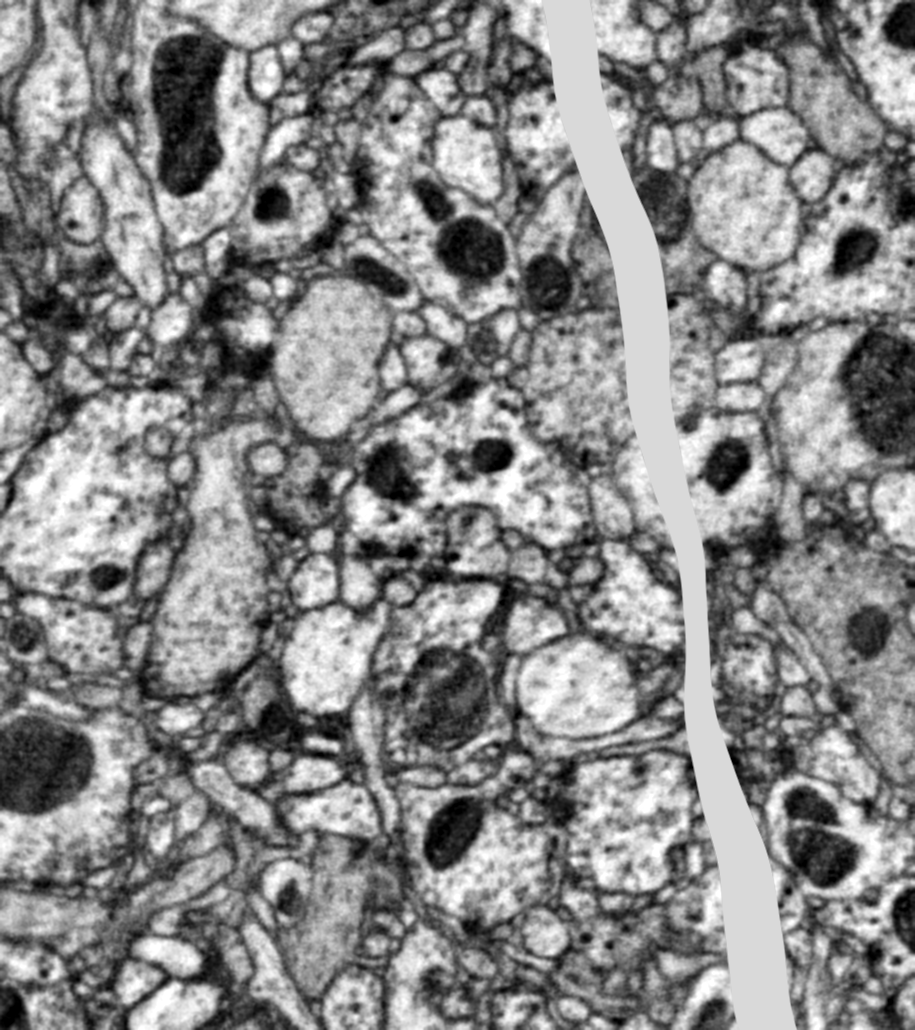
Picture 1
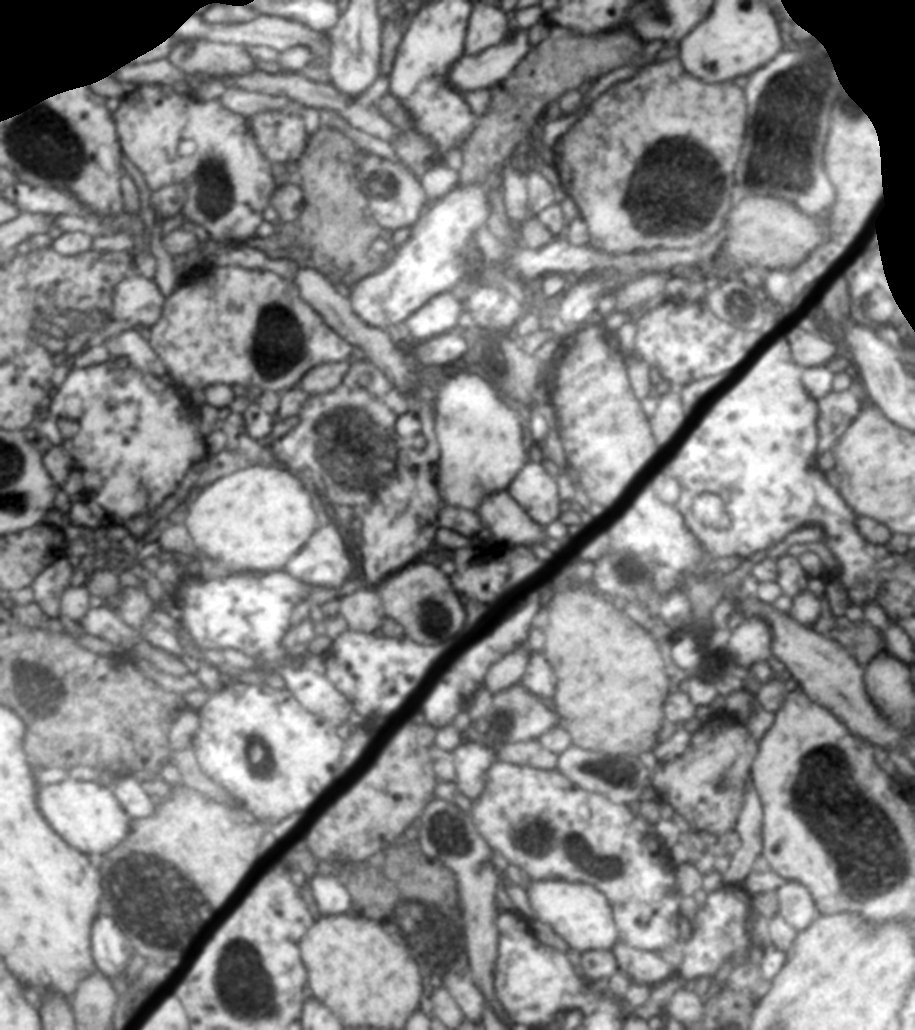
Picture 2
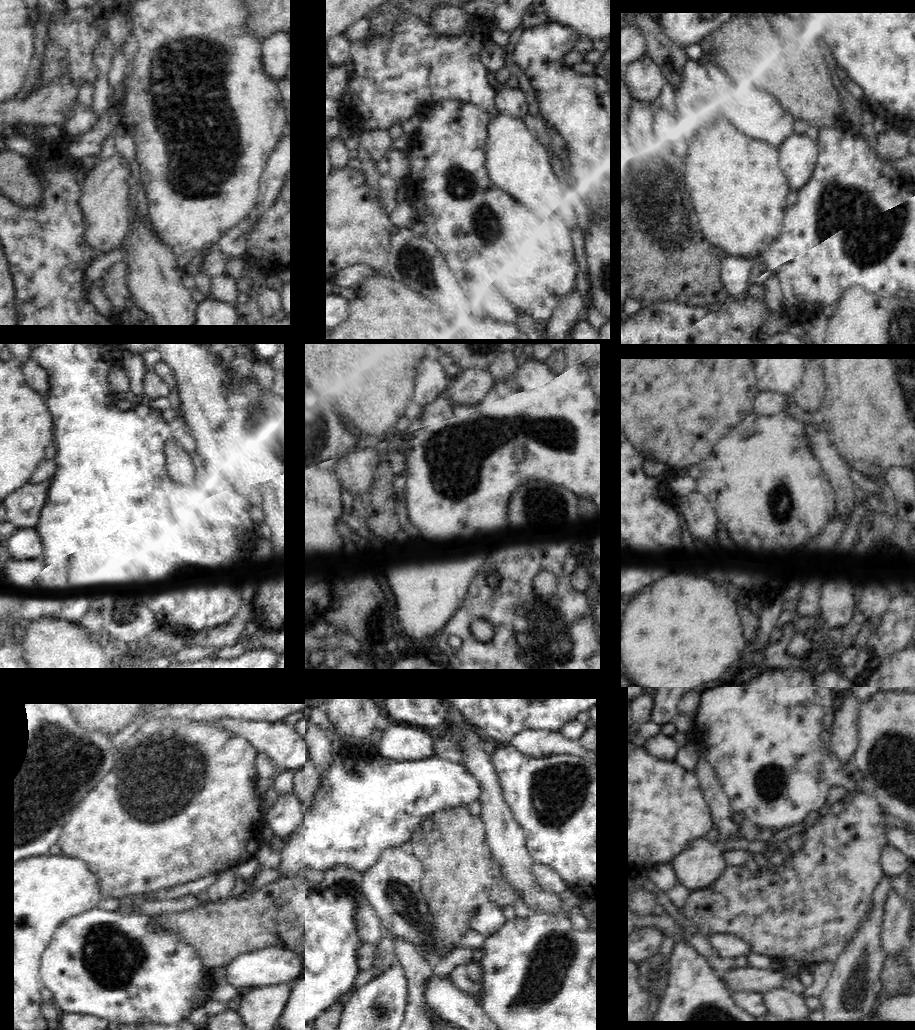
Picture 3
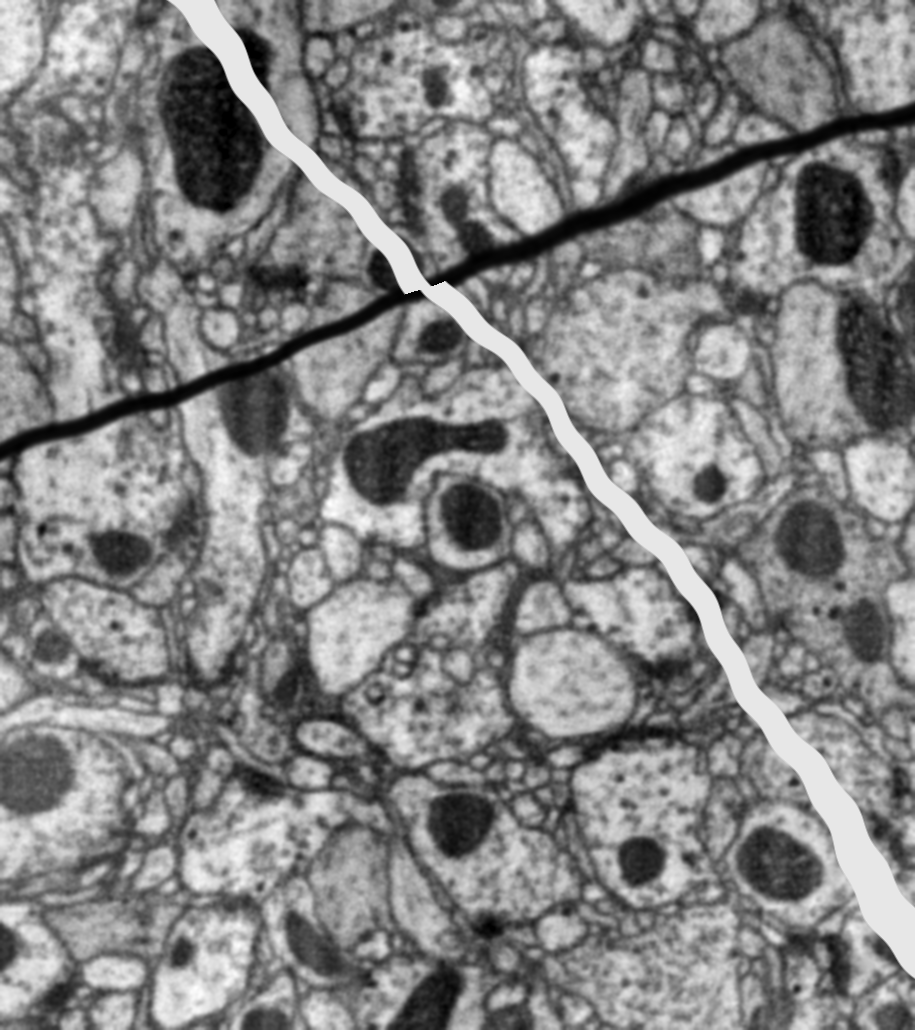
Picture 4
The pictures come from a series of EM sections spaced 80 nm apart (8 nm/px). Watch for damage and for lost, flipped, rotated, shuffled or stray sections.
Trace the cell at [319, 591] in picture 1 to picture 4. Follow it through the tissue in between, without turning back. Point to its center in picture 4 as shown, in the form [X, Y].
[308, 581]

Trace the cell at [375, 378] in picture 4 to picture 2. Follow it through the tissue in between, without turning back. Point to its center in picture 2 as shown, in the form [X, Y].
[537, 675]

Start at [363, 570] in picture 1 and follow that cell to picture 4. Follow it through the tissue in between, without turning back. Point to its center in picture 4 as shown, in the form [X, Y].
[343, 554]

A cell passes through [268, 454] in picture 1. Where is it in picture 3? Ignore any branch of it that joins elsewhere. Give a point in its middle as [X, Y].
[356, 473]

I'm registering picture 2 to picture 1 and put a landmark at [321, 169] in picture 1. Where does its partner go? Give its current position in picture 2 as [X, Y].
[699, 839]

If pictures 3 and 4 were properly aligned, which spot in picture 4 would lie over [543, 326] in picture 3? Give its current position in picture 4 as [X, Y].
[494, 297]

